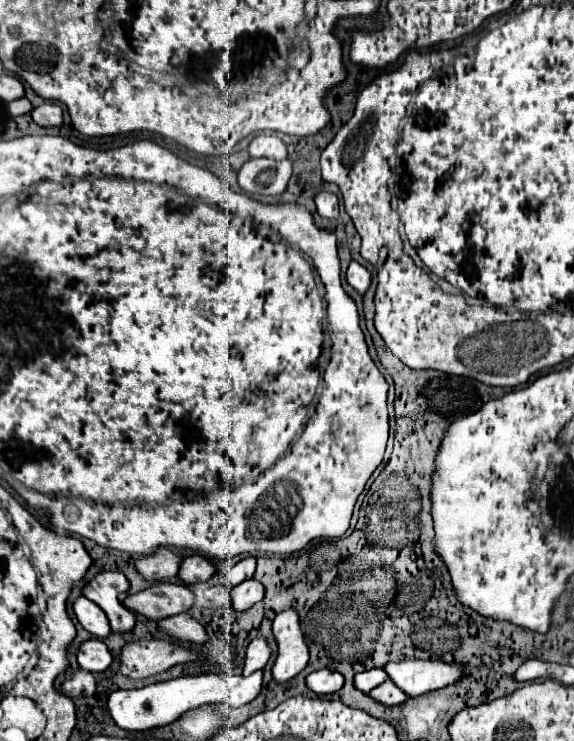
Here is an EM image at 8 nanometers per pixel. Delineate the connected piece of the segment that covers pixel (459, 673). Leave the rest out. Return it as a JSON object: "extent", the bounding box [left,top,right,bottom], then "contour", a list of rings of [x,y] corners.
{"extent":[384,660,468,696],"contour":[[[402,660],[388,662],[384,666],[390,680],[404,688],[408,696],[420,696],[432,690],[440,690],[448,684],[456,684],[468,676],[466,664],[444,660]]]}

